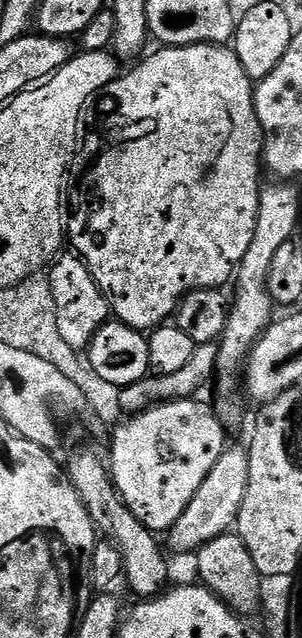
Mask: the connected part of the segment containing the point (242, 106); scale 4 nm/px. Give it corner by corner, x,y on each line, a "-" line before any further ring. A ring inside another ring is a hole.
192,44
182,48
161,46
156,50
158,52
154,56
146,55
133,66
138,68
131,69
126,76
125,73
118,75
105,88
105,100
101,100
100,108
106,122
132,118
133,128
110,142
105,156
99,157
97,168
83,177
83,186
79,186
73,208
67,213
68,243
73,243
72,251
89,268
94,282
109,302
112,315
122,324
142,330
159,328
166,323
188,292
200,288
221,288
234,279
235,266
243,262
243,254
247,254
247,246
251,246
251,238
255,234
263,187
263,133
253,101
255,84
243,70
243,62
239,62
236,51
223,44

